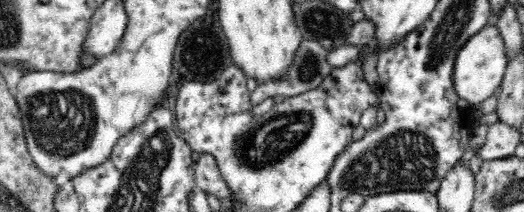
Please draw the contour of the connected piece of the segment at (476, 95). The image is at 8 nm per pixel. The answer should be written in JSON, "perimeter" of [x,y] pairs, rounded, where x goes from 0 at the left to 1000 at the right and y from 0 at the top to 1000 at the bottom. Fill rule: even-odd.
{"perimeter":[[[927,118],[908,165],[893,179],[885,222],[872,250],[866,316],[870,443],[903,495],[939,472],[947,420],[956,410],[969,307],[964,203],[948,123]]]}

